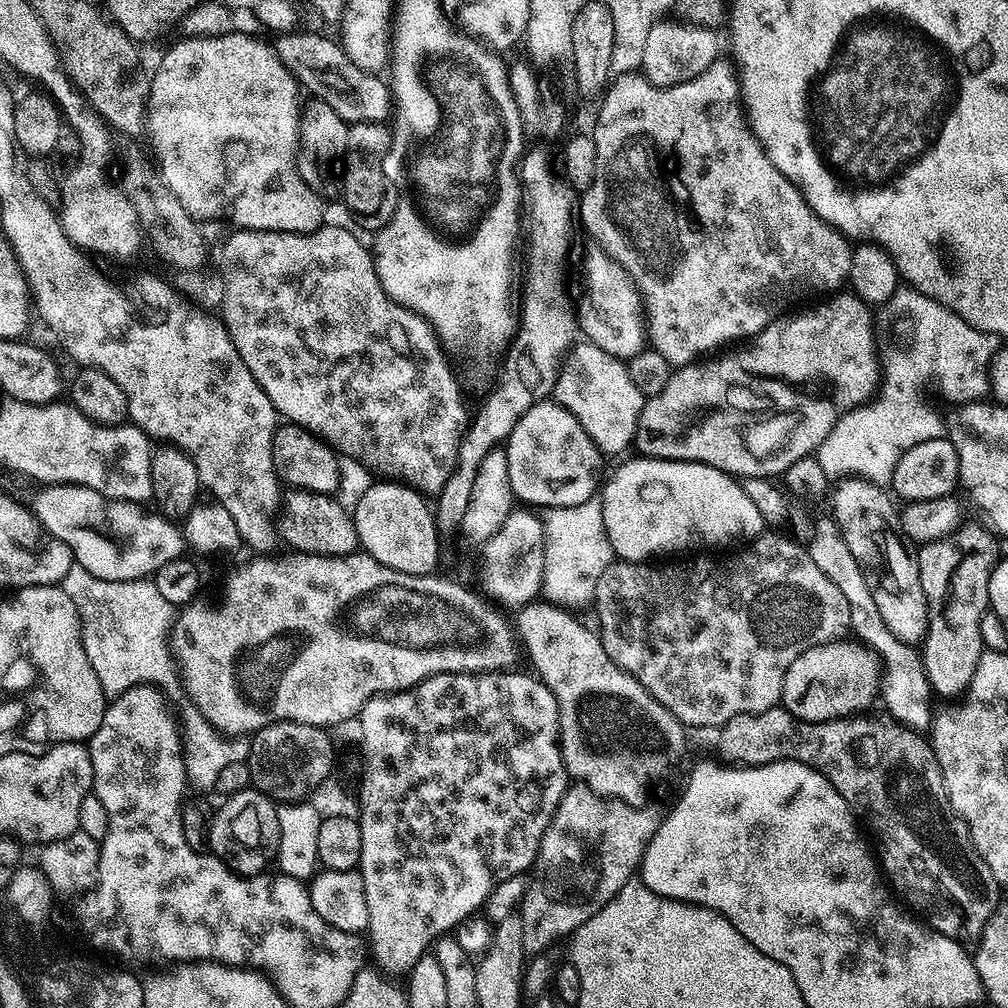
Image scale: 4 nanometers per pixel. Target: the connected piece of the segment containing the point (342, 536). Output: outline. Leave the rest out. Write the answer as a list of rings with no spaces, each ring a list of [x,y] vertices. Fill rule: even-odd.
[[[288,490],[283,493],[274,525],[276,535],[289,544],[292,552],[309,552],[311,556],[345,556],[357,551],[356,523],[349,509],[331,495],[322,492]]]

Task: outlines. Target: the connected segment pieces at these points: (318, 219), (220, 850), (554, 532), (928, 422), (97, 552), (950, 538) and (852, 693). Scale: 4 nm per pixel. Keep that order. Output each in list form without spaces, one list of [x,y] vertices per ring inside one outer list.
[[[231,32],[225,36],[194,36],[180,38],[180,41],[160,60],[160,65],[150,76],[148,85],[148,106],[146,109],[146,137],[152,143],[151,159],[158,169],[164,185],[182,202],[182,210],[190,214],[193,220],[220,220],[225,216],[237,229],[250,232],[317,232],[325,223],[324,204],[321,193],[310,190],[306,182],[302,182],[299,170],[296,169],[298,159],[298,111],[296,112],[296,92],[298,85],[292,75],[282,66],[275,53],[264,46],[260,38],[243,32]]]
[[[249,786],[244,791],[227,797],[220,809],[213,811],[208,826],[208,847],[211,855],[220,859],[242,876],[258,876],[268,863],[277,859],[280,851],[280,827],[277,805],[269,796]]]
[[[599,499],[578,502],[578,506],[550,508],[543,513],[544,522],[544,587],[542,596],[549,604],[577,610],[596,599],[598,578],[614,562],[612,547],[602,522]]]
[[[901,286],[883,305],[881,312],[884,313],[878,316],[878,365],[881,371],[878,391],[874,398],[849,410],[832,427],[822,446],[816,449],[814,457],[829,478],[859,478],[888,486],[892,482],[894,466],[898,466],[898,458],[902,458],[910,446],[918,446],[918,442],[945,439],[946,429],[945,417],[936,413],[931,402],[924,397],[924,391],[931,389],[938,379],[936,351],[931,339],[934,318],[938,314],[936,301],[914,288]]]
[[[49,484],[39,489],[36,502],[32,504],[40,525],[45,532],[61,540],[72,551],[72,559],[79,567],[86,569],[94,578],[103,580],[143,580],[151,577],[166,562],[179,560],[185,555],[184,533],[173,521],[161,516],[159,511],[147,512],[147,507],[131,500],[111,500],[77,484]]]
[[[961,523],[948,536],[919,545],[915,553],[918,574],[922,578],[922,594],[926,594],[928,603],[928,632],[922,641],[922,655],[931,691],[937,697],[940,695],[948,696],[944,698],[954,698],[963,693],[974,678],[980,655],[986,650],[982,642],[982,618],[990,608],[990,574],[996,568],[996,561],[1001,559],[1002,553],[1000,540],[983,523],[980,524]]]
[[[852,638],[814,646],[791,663],[783,679],[781,705],[800,720],[843,720],[863,713],[881,695],[881,658]]]

